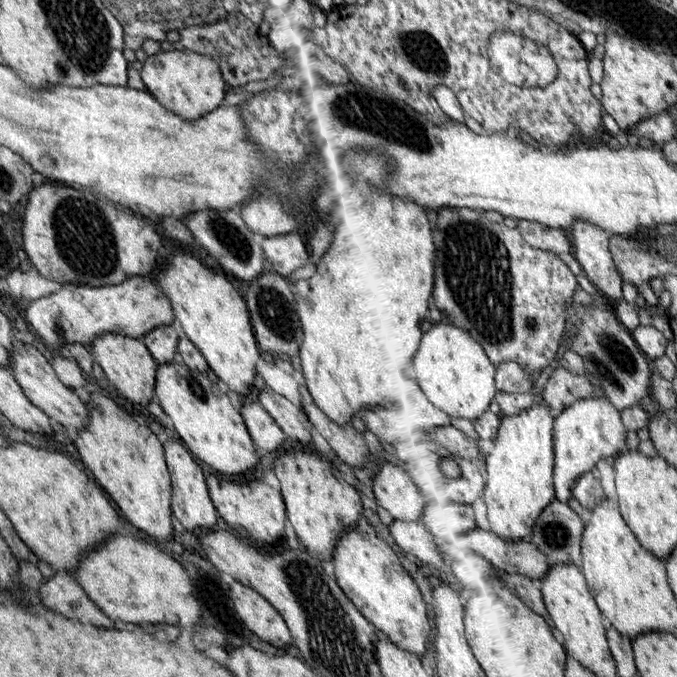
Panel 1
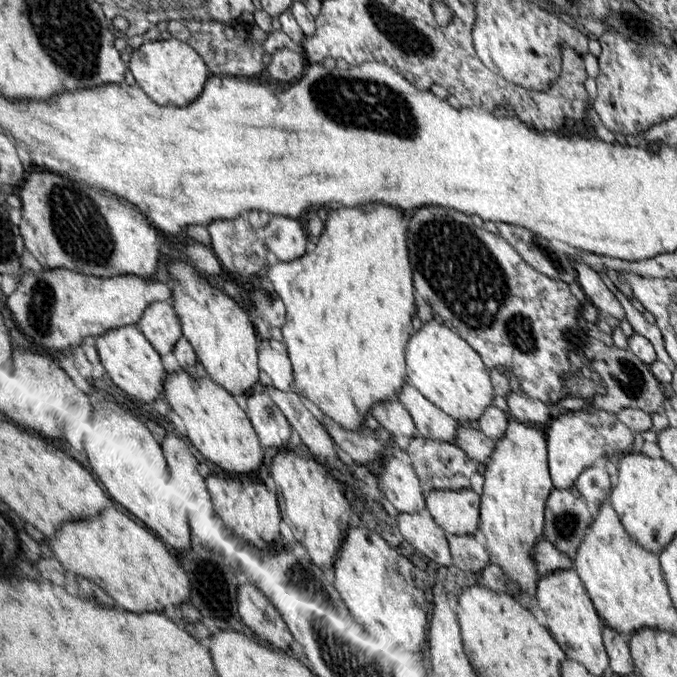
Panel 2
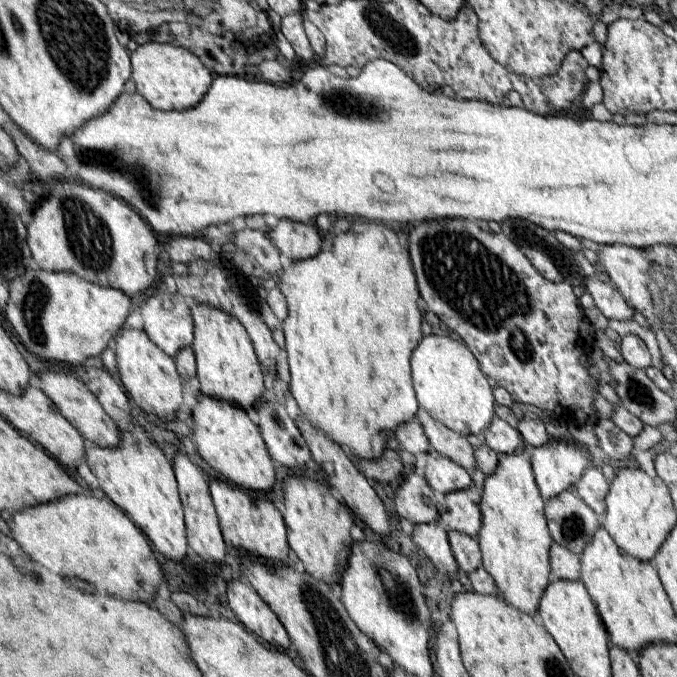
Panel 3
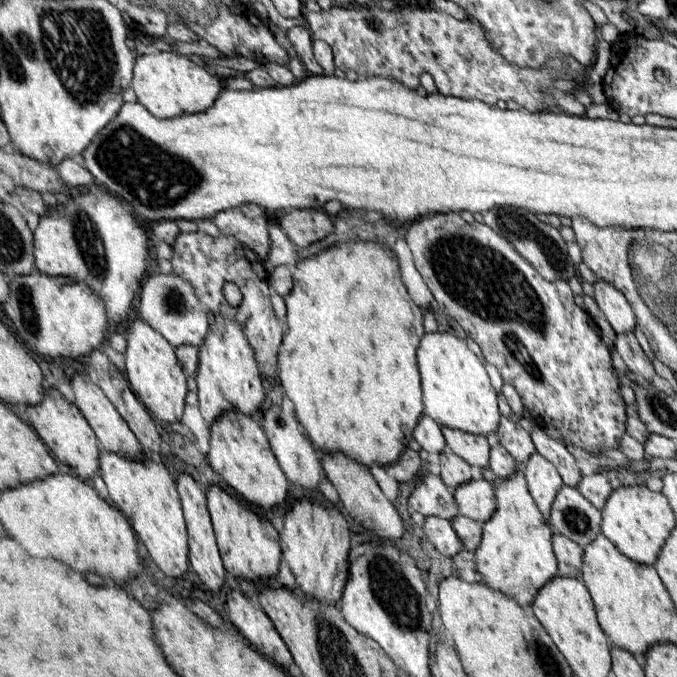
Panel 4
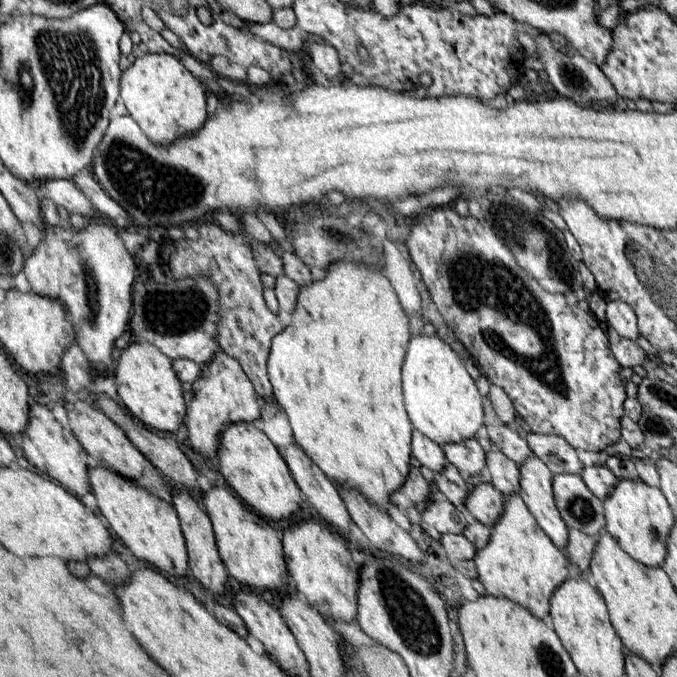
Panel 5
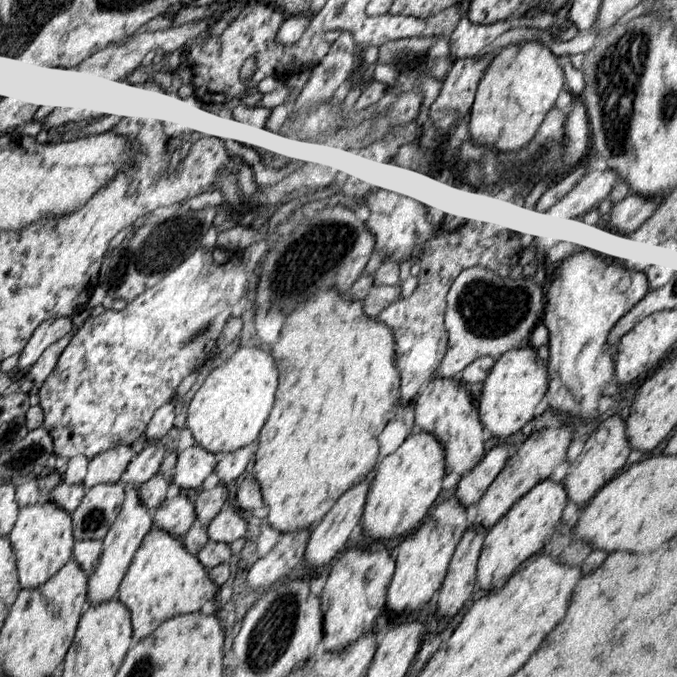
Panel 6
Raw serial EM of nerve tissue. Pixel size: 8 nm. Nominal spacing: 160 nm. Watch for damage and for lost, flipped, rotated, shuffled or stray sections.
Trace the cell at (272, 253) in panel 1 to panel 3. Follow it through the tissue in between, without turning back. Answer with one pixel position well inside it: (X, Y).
(299, 241)

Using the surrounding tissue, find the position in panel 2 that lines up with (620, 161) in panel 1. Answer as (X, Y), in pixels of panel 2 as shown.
(615, 178)

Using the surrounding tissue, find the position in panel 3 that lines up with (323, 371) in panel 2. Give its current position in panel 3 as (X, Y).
(330, 379)

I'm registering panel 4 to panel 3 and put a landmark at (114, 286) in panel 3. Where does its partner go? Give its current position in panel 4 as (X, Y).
(116, 279)

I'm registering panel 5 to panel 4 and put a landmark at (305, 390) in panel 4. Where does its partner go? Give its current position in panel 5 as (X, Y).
(301, 397)

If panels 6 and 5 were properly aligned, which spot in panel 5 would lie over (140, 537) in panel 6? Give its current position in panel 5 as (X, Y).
(537, 524)

